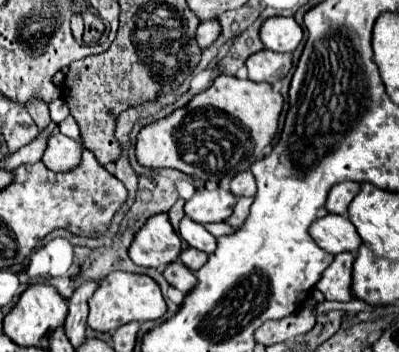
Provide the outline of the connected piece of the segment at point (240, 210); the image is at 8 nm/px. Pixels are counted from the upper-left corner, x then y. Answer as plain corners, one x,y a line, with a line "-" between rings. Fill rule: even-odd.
239,197
237,199
237,205
235,205
235,209
233,209
233,215
229,217
229,225
233,225
235,229
237,227
241,227
245,221
247,221
247,217
249,217
249,207
251,207
251,203
253,203
253,197

